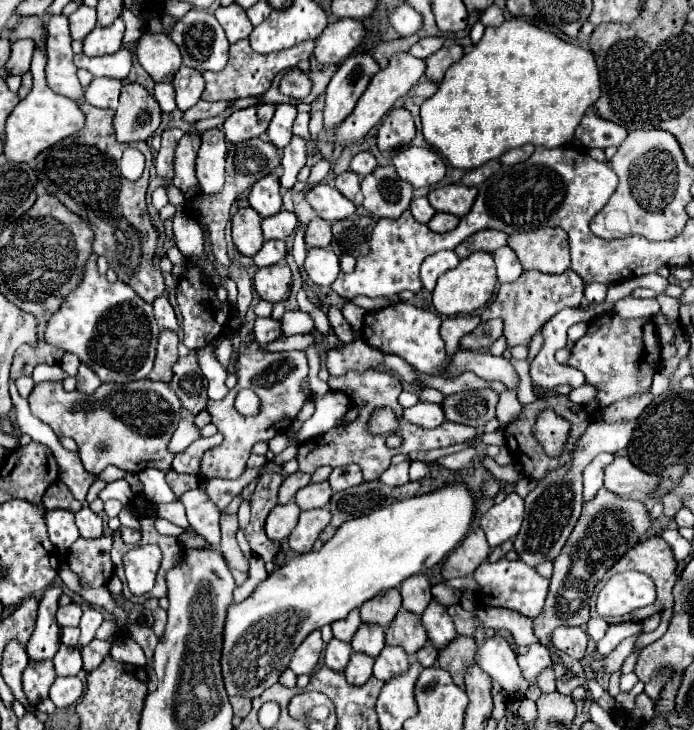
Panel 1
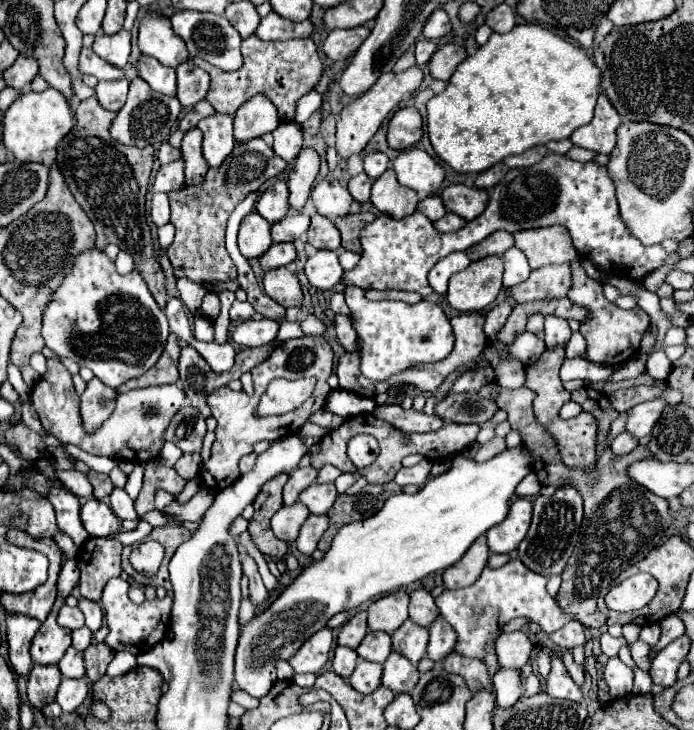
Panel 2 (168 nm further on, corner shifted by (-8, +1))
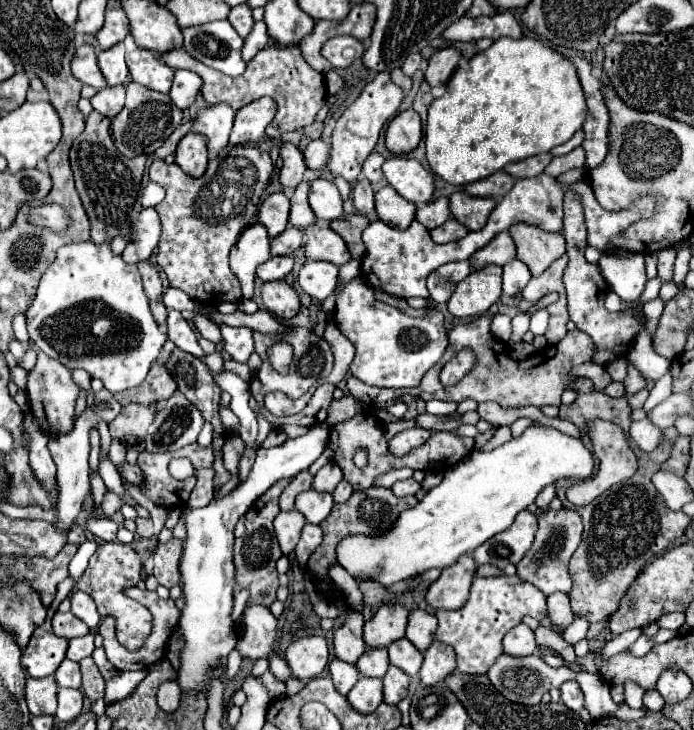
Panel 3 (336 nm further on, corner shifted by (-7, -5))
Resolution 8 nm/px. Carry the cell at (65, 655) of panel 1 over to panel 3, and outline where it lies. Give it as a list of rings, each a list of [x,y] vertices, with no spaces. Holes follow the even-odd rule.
[[[63,659],[63,663],[55,671],[55,679],[57,679],[59,687],[79,689],[81,687],[81,669],[79,669],[79,663],[75,663],[71,659]]]

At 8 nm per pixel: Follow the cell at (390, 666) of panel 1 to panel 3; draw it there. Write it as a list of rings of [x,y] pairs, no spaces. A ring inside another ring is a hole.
[[[389,667],[385,677],[383,677],[383,697],[389,705],[397,705],[401,699],[407,697],[407,687],[409,687],[409,675],[403,673],[397,667]]]

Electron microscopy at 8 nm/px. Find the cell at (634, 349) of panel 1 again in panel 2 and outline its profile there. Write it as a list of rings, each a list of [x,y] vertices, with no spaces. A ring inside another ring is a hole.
[[[580,259],[570,263],[572,267],[572,287],[568,289],[568,299],[588,311],[588,319],[580,323],[580,333],[588,343],[588,361],[592,363],[612,363],[612,357],[619,353],[634,353],[634,347],[640,347],[642,333],[650,325],[650,317],[640,307],[634,309],[620,309],[614,303],[610,303],[602,293],[602,283],[596,279],[590,279],[586,271],[580,265]]]

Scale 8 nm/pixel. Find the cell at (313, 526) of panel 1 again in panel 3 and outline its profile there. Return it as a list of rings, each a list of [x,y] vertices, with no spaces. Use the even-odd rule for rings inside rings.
[[[307,523],[307,525],[303,527],[301,539],[299,539],[297,547],[295,547],[295,557],[297,557],[299,565],[305,565],[305,563],[307,563],[307,559],[309,559],[311,553],[321,545],[321,541],[323,541],[323,531],[321,531],[321,527]]]

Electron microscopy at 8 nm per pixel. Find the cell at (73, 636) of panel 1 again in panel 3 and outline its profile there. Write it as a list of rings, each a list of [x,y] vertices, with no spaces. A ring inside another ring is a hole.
[[[87,633],[85,637],[75,637],[75,639],[71,639],[71,641],[69,641],[69,649],[67,649],[67,657],[69,657],[71,661],[81,661],[81,659],[89,657],[89,655],[93,653],[93,649],[95,649],[93,639],[95,639],[93,633]]]

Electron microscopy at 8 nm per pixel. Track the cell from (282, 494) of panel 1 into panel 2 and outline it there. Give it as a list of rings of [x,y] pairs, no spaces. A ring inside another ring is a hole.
[[[300,467],[290,473],[288,483],[284,485],[284,505],[292,505],[298,501],[298,495],[316,481],[318,471],[314,467]]]

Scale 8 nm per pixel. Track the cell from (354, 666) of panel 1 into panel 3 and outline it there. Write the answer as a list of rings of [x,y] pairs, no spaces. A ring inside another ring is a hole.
[[[359,677],[355,687],[349,691],[347,699],[359,713],[375,711],[377,705],[383,701],[381,679],[377,679],[377,677]]]

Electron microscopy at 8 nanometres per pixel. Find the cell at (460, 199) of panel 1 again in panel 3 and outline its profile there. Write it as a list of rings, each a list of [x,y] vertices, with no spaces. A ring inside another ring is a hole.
[[[457,191],[449,197],[451,215],[471,231],[479,231],[487,223],[495,205],[497,201],[493,197],[471,197],[463,191]]]

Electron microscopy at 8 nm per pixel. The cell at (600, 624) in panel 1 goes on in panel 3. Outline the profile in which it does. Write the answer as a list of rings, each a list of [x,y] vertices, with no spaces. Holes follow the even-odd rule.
[[[649,689],[649,691],[645,691],[643,705],[645,705],[647,709],[651,709],[651,711],[661,711],[661,707],[665,705],[665,701],[663,701],[663,697],[661,697],[655,689]]]

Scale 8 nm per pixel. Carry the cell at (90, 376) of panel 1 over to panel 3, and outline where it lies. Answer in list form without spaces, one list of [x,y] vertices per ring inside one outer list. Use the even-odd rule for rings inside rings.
[[[101,389],[95,393],[95,405],[91,407],[85,407],[85,411],[77,417],[75,421],[75,429],[71,435],[67,437],[51,437],[47,447],[49,447],[49,453],[57,465],[57,485],[59,485],[59,505],[57,505],[57,515],[59,515],[59,523],[55,525],[57,529],[65,529],[69,531],[71,525],[75,523],[75,519],[79,517],[81,509],[83,509],[83,501],[85,497],[91,493],[91,483],[89,483],[89,465],[87,465],[87,459],[89,459],[89,451],[91,451],[91,445],[89,445],[89,435],[93,429],[97,429],[99,421],[105,421],[105,423],[111,423],[121,411],[121,403],[107,391],[107,389]]]

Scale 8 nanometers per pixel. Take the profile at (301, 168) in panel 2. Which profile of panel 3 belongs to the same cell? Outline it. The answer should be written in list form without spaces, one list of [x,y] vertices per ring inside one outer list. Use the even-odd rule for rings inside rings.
[[[301,181],[291,197],[291,215],[289,215],[289,225],[297,227],[297,229],[305,229],[311,223],[315,223],[315,215],[307,203],[307,195],[309,195],[309,183]]]

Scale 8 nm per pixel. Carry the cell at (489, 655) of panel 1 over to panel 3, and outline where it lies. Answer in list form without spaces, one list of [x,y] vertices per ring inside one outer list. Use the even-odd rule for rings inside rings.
[[[523,623],[513,627],[503,639],[503,653],[511,655],[511,657],[527,657],[527,655],[533,655],[535,651],[537,651],[535,635]]]

